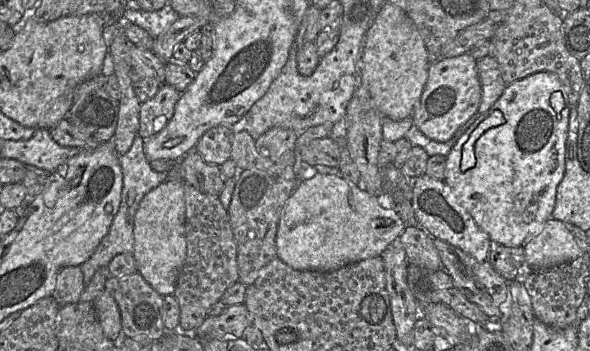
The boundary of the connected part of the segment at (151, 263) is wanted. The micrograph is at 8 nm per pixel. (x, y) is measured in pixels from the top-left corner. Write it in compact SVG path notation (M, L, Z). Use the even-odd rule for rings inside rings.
M167 180L140 202L134 219L134 258L137 271L162 296L173 295L187 254L186 204L183 181Z

